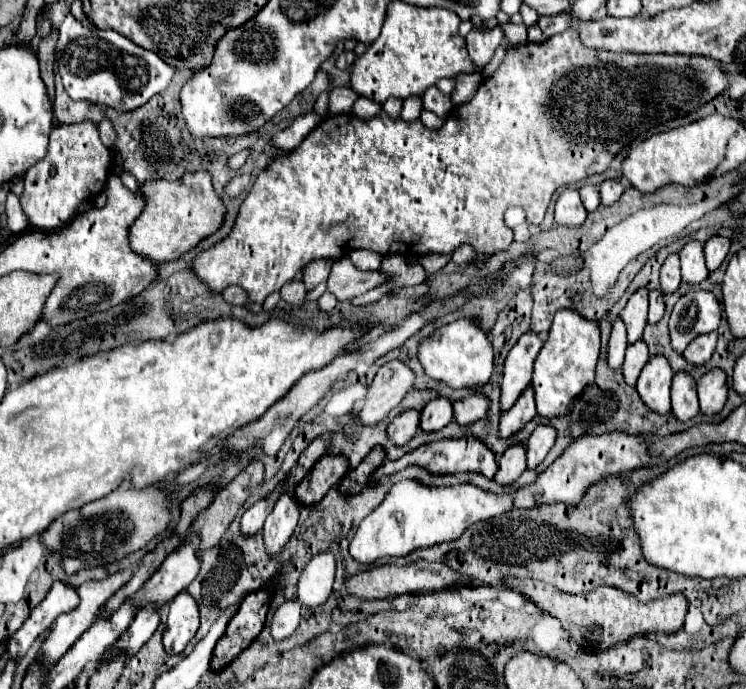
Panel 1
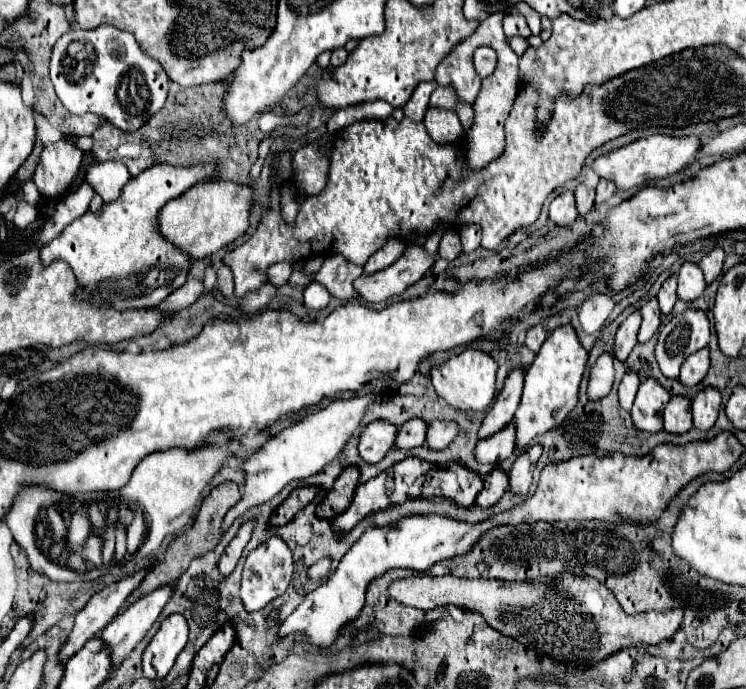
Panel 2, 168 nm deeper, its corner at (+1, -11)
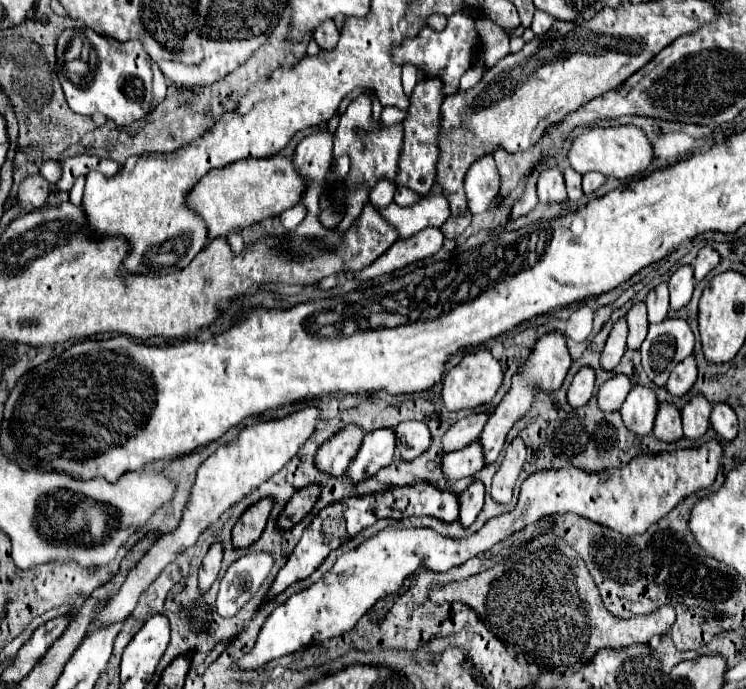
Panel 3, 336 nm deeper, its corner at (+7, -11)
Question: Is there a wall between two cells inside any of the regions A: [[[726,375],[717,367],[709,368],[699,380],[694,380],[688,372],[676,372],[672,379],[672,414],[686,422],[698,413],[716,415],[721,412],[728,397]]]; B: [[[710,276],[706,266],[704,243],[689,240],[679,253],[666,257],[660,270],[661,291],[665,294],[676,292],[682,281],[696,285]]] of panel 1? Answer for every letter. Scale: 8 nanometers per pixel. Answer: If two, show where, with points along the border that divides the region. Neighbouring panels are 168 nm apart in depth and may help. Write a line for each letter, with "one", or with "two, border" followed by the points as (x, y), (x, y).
A: two, border (697, 380), (696, 390), (700, 412)
B: two, border (679, 253), (680, 277), (683, 280)

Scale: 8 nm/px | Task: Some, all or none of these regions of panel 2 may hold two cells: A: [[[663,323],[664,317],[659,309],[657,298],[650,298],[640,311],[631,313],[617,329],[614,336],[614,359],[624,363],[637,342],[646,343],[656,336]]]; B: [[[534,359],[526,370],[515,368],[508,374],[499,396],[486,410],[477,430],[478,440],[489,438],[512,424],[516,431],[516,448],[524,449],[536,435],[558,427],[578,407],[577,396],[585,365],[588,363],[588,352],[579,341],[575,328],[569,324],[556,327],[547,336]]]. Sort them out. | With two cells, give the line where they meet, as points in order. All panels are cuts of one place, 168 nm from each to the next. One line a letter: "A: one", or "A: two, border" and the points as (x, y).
A: two, border (640, 311), (641, 319), (636, 334), (638, 341)
B: two, border (524, 370), (522, 391), (518, 405), (512, 415), (512, 423)

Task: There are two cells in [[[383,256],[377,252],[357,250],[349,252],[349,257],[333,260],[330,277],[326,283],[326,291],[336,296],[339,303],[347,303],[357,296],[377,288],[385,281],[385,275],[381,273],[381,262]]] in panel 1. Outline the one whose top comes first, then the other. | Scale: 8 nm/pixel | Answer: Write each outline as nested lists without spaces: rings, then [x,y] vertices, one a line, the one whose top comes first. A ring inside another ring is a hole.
[[[357,250],[349,252],[349,260],[360,271],[376,271],[381,269],[383,256],[377,252]]]
[[[349,257],[333,260],[330,277],[326,283],[326,291],[336,296],[339,303],[347,303],[357,296],[377,288],[385,281],[381,269],[376,271],[360,271],[352,265]]]

